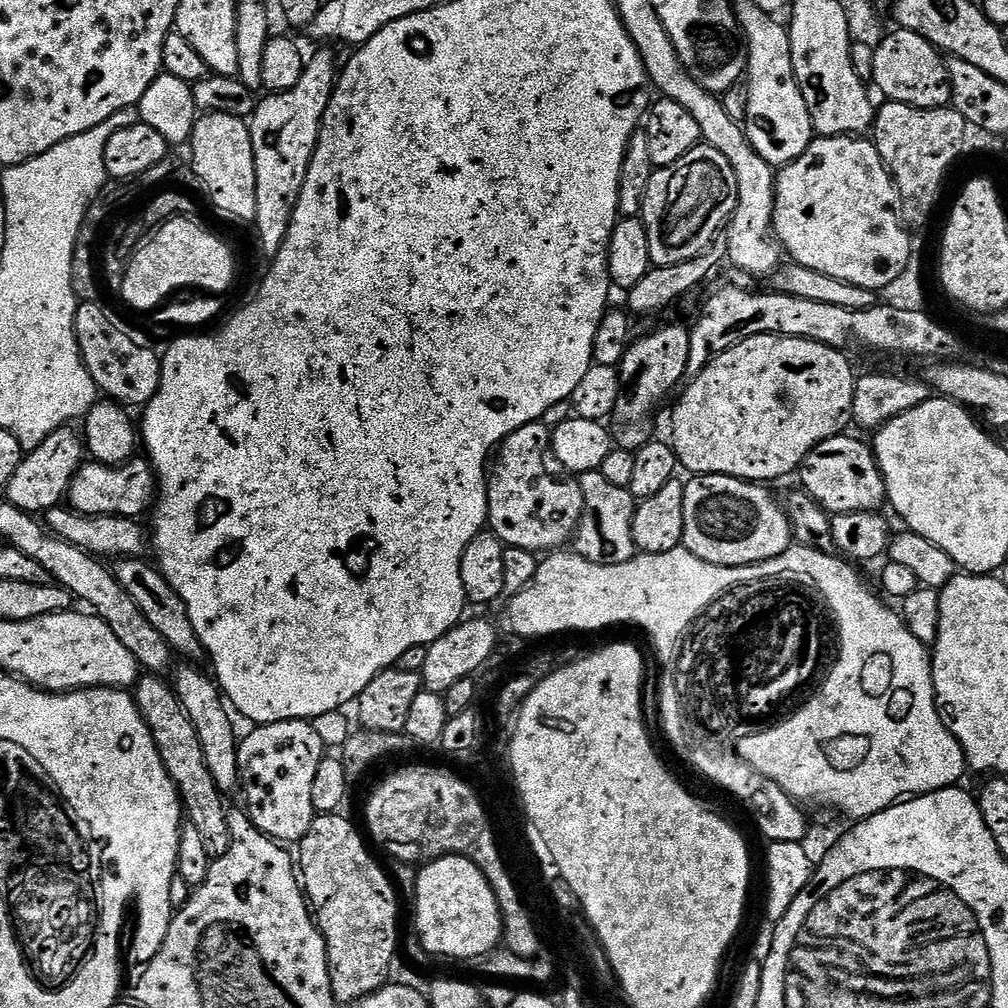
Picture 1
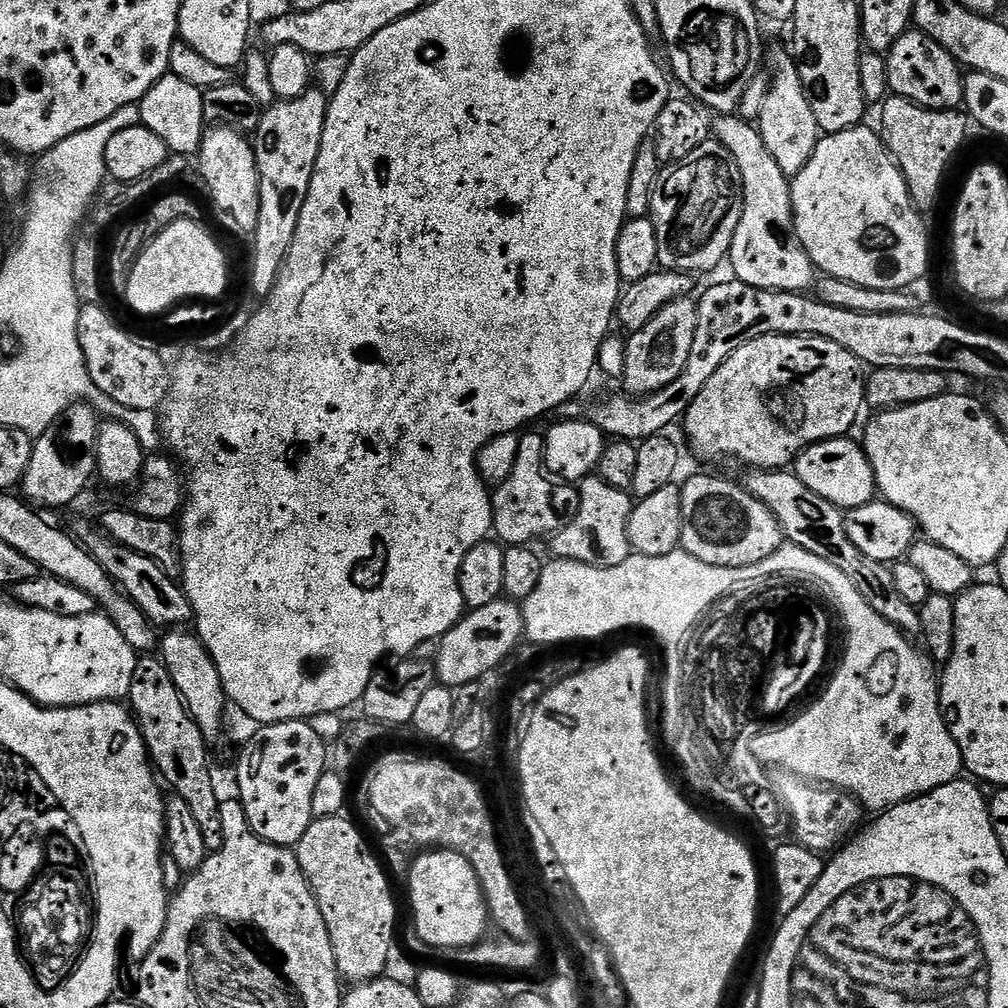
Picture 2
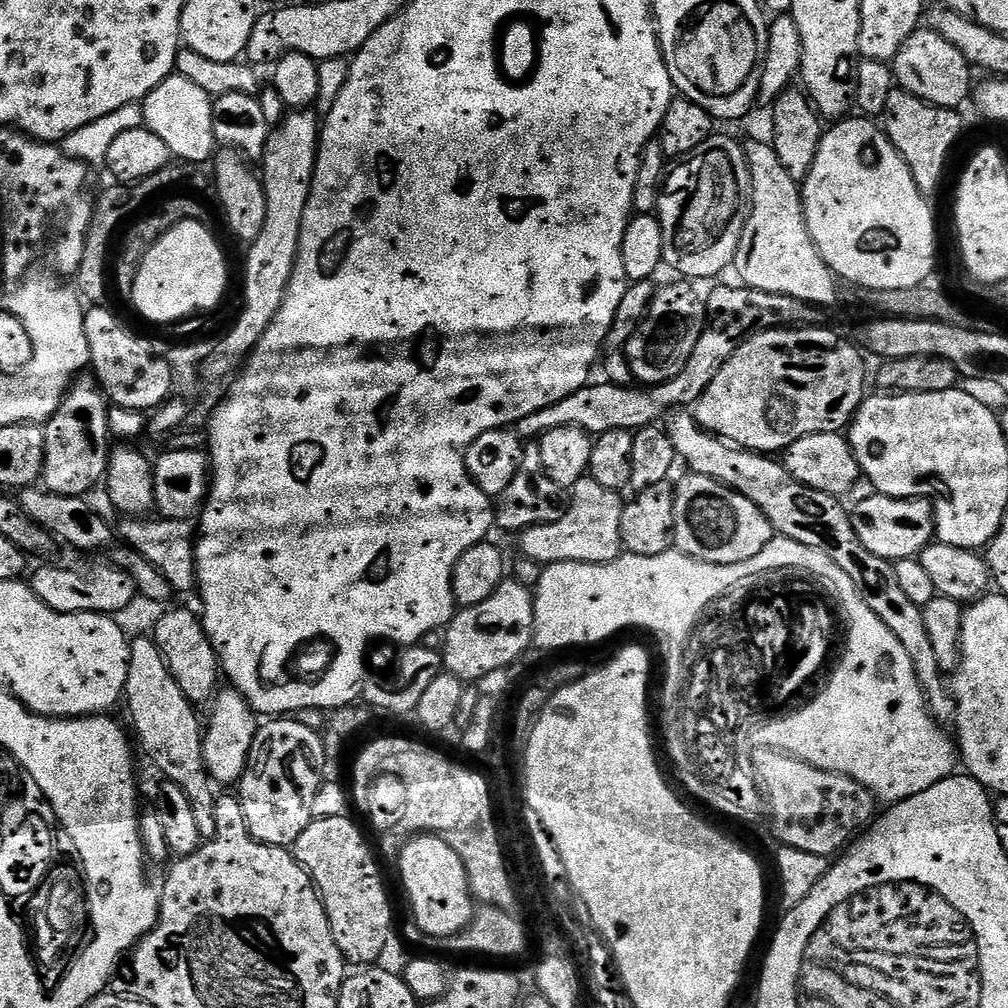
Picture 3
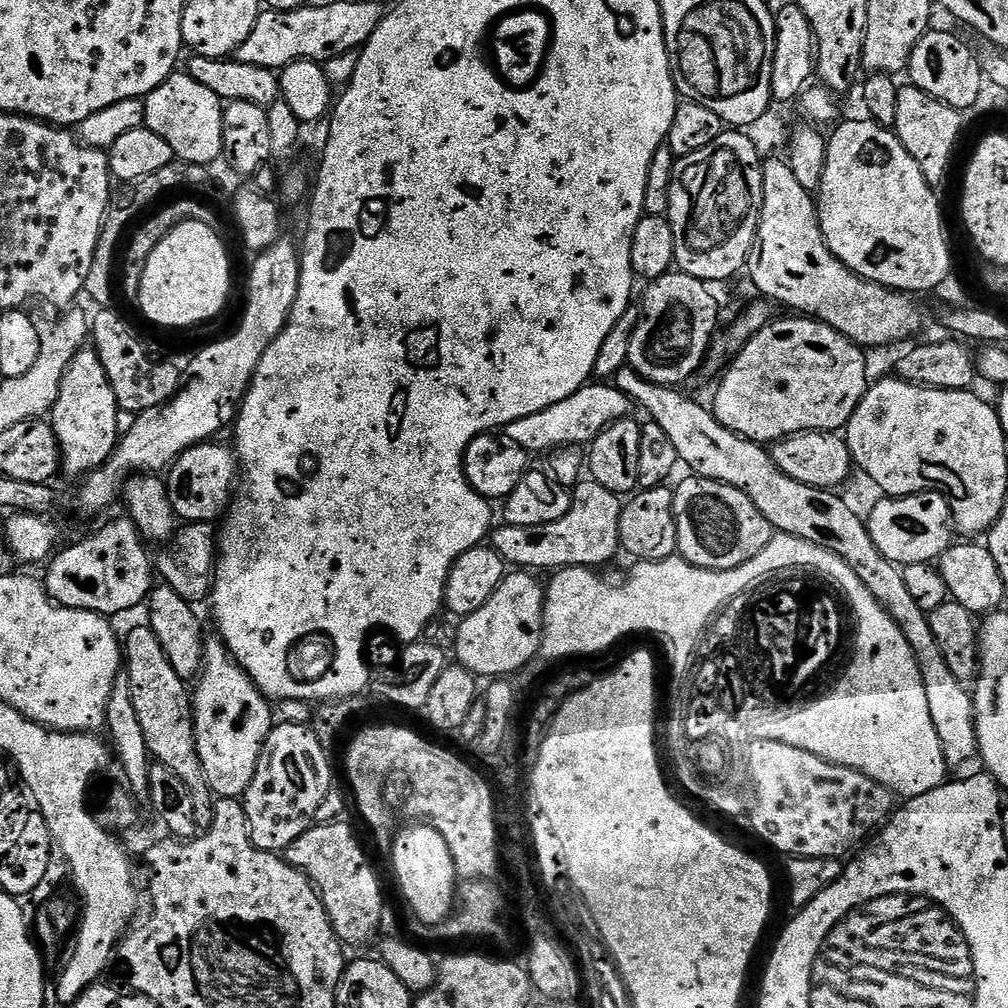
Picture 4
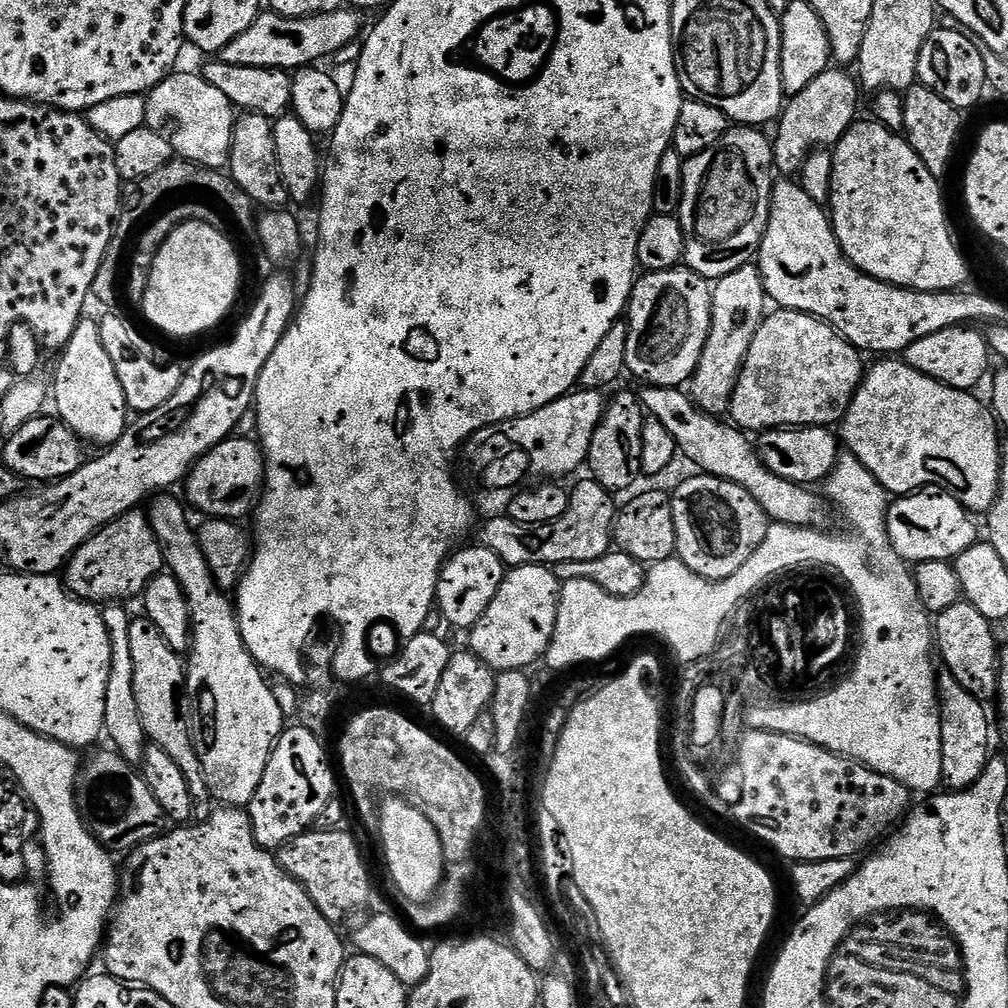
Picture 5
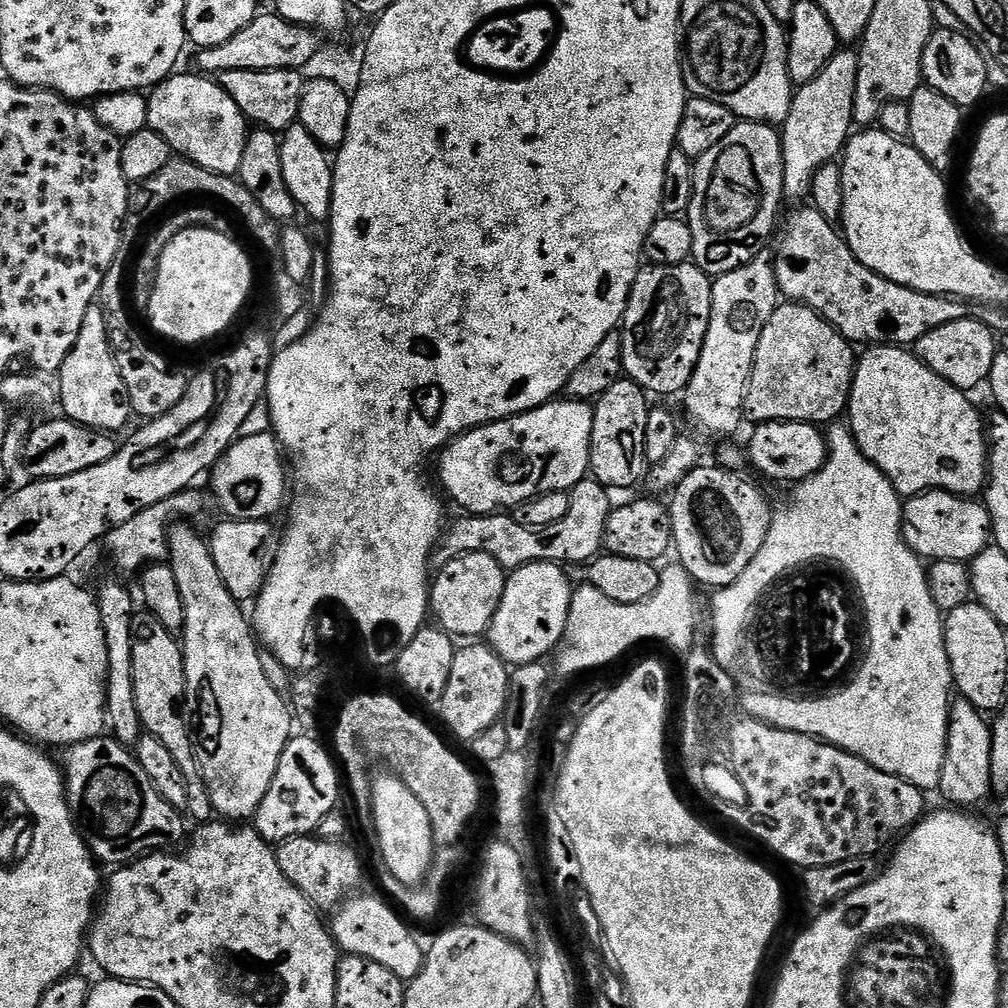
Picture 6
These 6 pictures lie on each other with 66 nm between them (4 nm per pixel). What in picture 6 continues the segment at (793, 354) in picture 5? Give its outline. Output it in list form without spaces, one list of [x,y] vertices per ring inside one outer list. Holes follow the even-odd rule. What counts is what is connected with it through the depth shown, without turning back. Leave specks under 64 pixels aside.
[[[781,303],[770,314],[762,338],[758,338],[758,354],[754,354],[754,366],[744,399],[747,419],[756,424],[769,424],[775,420],[803,422],[828,426],[845,415],[848,399],[852,393],[852,376],[856,372],[857,353],[853,345],[830,321],[822,319],[807,304]]]

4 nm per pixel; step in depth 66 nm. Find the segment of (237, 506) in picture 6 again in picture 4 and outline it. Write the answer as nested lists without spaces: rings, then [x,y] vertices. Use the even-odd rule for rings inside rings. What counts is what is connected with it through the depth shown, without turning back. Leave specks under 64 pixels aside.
[[[205,442],[187,448],[166,472],[170,506],[181,521],[212,524],[227,513],[238,484],[238,457],[231,447],[220,442]]]

